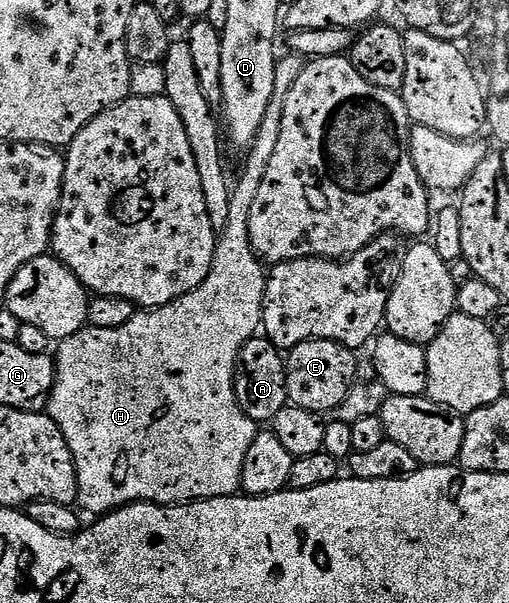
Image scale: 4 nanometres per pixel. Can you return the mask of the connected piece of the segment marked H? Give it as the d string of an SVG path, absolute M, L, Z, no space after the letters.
M296 55L288 56L282 56L275 67L275 91L272 92L271 103L267 105L267 115L263 117L263 123L259 125L259 135L255 135L253 144L247 150L249 158L245 161L245 170L242 171L241 178L238 181L236 178L235 184L232 186L231 215L227 219L227 227L220 230L217 239L217 253L213 256L213 266L204 283L195 291L177 297L166 305L160 305L158 309L134 312L132 319L123 323L123 327L111 327L110 329L86 327L56 346L57 378L49 396L47 412L50 419L63 431L63 435L67 439L67 447L71 447L71 455L75 459L75 467L77 468L77 505L86 514L89 512L93 513L92 515L104 515L113 512L114 509L121 509L125 505L138 503L187 505L191 501L231 497L242 492L243 461L247 459L247 451L251 451L251 443L258 435L259 425L239 407L233 381L237 377L237 360L242 347L262 328L261 312L265 302L265 279L267 276L262 262L253 252L249 242L249 212L259 195L259 186L263 184L263 175L267 175L267 166L271 163L271 155L275 155L275 147L279 143L279 130L283 128L283 107L286 106L287 95L290 94L291 87L295 87L295 79L299 79L306 64L302 58Z

